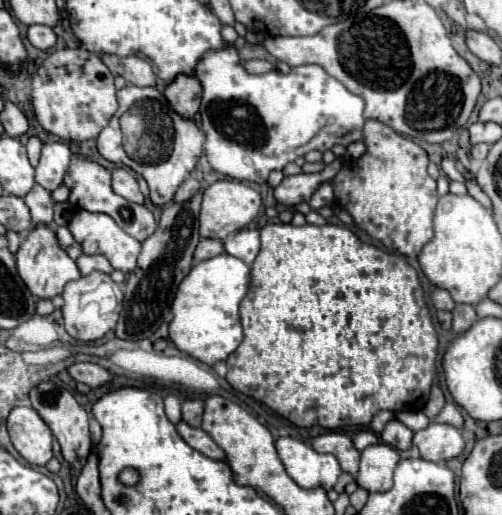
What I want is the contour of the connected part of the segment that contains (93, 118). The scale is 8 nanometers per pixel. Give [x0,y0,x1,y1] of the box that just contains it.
[31,47,117,141]

